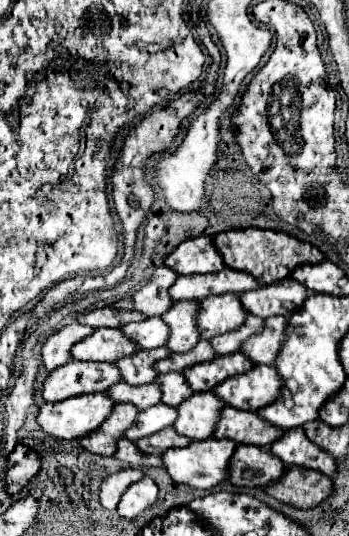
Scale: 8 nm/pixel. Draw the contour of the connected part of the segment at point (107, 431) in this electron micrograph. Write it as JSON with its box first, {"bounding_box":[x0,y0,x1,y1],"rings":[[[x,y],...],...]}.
{"bounding_box":[80,404,138,456],"rings":[[[116,404],[110,418],[90,436],[80,440],[80,446],[102,456],[114,456],[116,444],[120,438],[124,438],[124,432],[138,416],[138,408],[130,404]]]}

